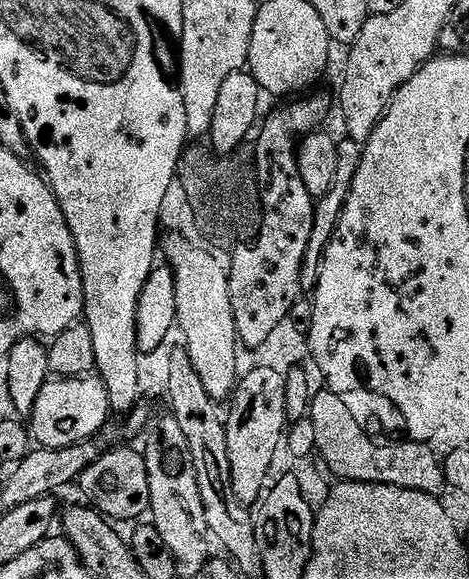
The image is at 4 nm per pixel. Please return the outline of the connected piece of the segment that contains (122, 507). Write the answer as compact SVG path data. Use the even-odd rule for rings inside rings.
M109 450L102 453L95 464L88 466L79 479L79 487L86 494L88 505L96 510L98 514L104 514L106 518L114 523L129 522L132 518L146 517L149 514L151 504L151 480L147 480L147 464L144 453L137 450Z

